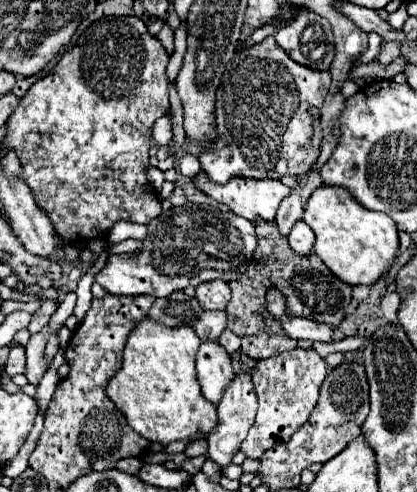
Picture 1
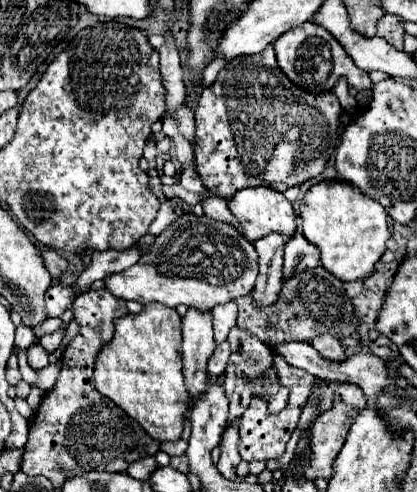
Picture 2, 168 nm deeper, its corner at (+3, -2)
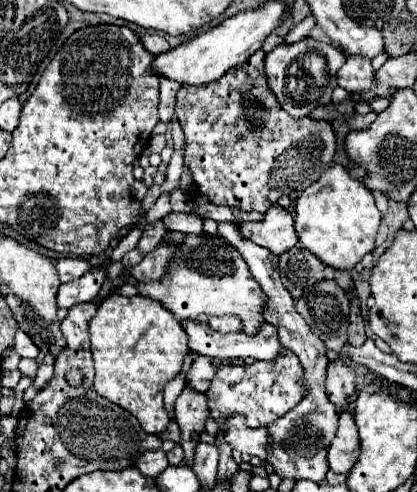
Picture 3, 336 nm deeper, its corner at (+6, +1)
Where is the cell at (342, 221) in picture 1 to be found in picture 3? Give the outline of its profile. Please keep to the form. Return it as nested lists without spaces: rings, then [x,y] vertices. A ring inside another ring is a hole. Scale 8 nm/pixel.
[[[332,165],[316,183],[306,187],[296,199],[294,223],[296,223],[298,241],[302,243],[302,247],[314,253],[324,265],[334,267],[334,269],[352,269],[358,261],[362,261],[366,253],[374,249],[380,219],[382,219],[382,213],[378,211],[370,189],[366,189],[364,183],[360,183],[358,179],[350,177],[350,173],[342,165]]]

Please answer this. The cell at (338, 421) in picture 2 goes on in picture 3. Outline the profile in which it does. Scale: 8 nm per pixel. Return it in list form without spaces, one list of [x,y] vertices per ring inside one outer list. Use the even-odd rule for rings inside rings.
[[[344,409],[338,419],[338,433],[328,451],[328,463],[334,473],[350,473],[356,453],[360,451],[360,437],[350,415],[350,409]]]

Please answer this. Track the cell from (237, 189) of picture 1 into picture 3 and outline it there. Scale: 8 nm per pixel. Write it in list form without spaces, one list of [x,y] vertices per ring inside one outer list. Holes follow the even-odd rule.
[[[274,205],[264,213],[264,221],[260,223],[242,223],[240,231],[244,237],[254,241],[260,247],[270,249],[276,255],[286,253],[294,245],[298,245],[298,237],[294,231],[294,219],[292,215]]]

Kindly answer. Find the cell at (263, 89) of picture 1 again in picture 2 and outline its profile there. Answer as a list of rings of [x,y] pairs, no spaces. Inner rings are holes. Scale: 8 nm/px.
[[[271,44],[259,54],[237,56],[229,60],[217,80],[203,90],[195,108],[197,172],[207,190],[223,198],[231,198],[241,188],[255,186],[271,186],[277,192],[285,192],[289,186],[303,184],[323,172],[339,144],[339,112],[341,104],[333,92],[313,94],[291,84],[291,80],[283,76]]]

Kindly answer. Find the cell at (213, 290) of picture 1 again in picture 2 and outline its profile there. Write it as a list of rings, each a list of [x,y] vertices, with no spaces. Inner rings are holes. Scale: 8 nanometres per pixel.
[[[189,308],[183,316],[183,374],[191,400],[207,388],[207,360],[215,350],[211,312]]]

